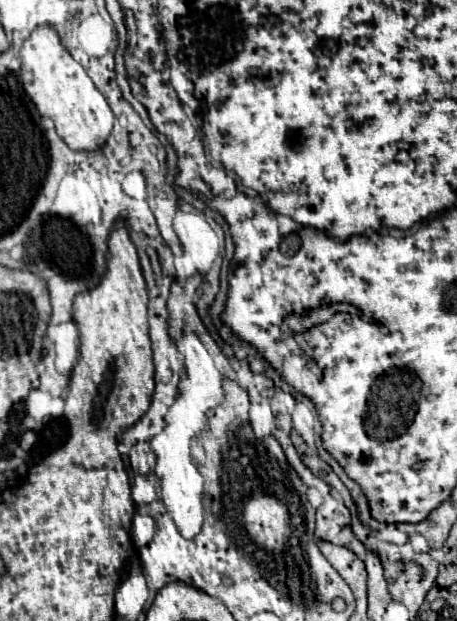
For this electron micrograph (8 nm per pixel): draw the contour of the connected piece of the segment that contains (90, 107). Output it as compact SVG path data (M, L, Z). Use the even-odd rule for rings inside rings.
M38 25L20 49L20 81L40 115L54 121L56 133L74 151L94 151L102 147L112 131L114 115L106 97L96 89L84 67L62 45L52 25Z

